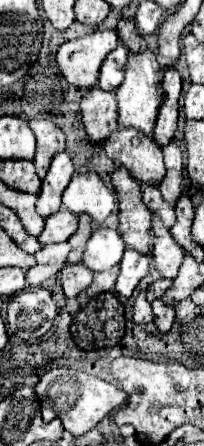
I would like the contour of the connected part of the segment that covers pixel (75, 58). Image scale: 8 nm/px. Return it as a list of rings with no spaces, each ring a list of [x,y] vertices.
[[[96,30],[84,38],[60,46],[56,60],[62,76],[74,86],[90,90],[96,86],[104,58],[118,46],[114,30]]]

